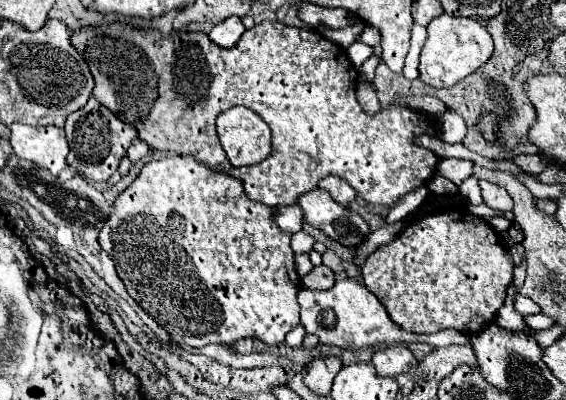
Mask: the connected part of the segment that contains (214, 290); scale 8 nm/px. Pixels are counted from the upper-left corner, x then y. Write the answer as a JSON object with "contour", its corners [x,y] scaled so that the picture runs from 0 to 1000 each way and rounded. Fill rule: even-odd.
{"contour":[[[311,388],[251,418],[237,458],[205,493],[173,608],[198,643],[230,743],[265,793],[279,795],[274,803],[290,823],[343,823],[364,828],[367,843],[389,838],[403,848],[413,843],[413,763],[477,763],[481,798],[459,803],[459,818],[449,808],[445,833],[452,843],[491,843],[495,853],[519,808],[530,808],[523,758],[530,693],[519,668],[512,593],[516,583],[502,583],[488,563],[481,518],[445,503],[424,448],[353,408],[339,388]]]}

